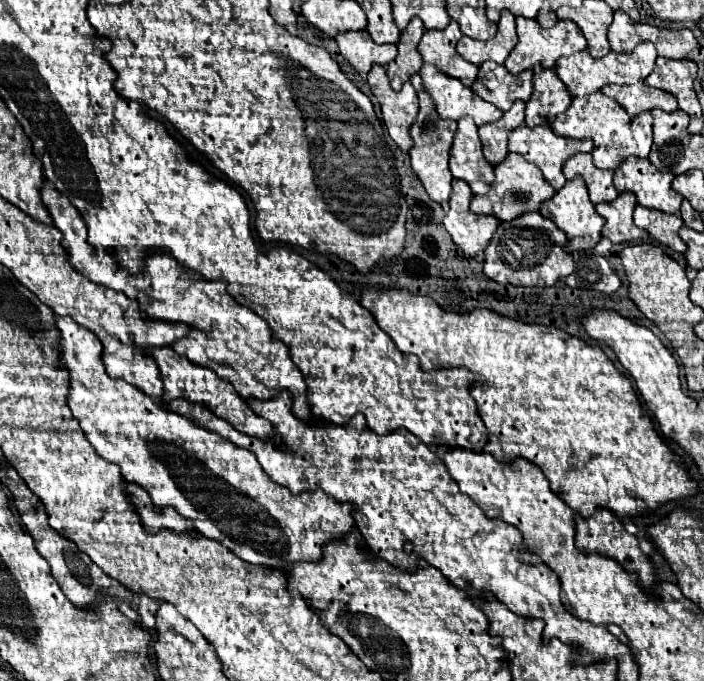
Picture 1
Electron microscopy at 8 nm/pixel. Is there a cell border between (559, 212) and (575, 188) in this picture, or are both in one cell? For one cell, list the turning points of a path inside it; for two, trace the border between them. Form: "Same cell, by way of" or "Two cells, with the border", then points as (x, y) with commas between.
Same cell, by way of (562, 211), (562, 203)

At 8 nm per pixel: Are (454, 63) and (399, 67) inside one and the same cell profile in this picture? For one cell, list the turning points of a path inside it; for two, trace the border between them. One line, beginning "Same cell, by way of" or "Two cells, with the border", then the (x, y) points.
Two cells, with the border (425, 29), (425, 34), (422, 36), (421, 42), (418, 46), (418, 52), (422, 55), (423, 61), (425, 63)

